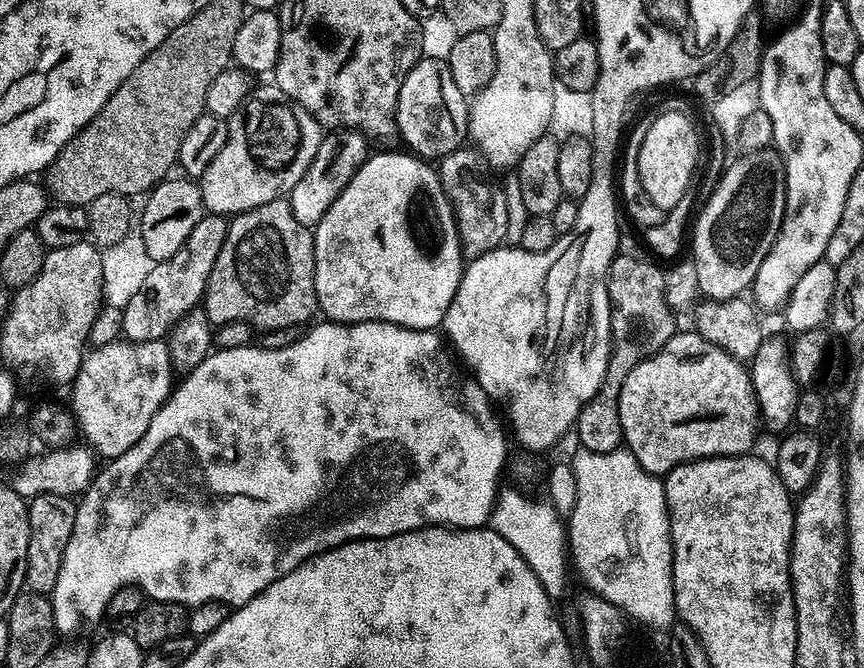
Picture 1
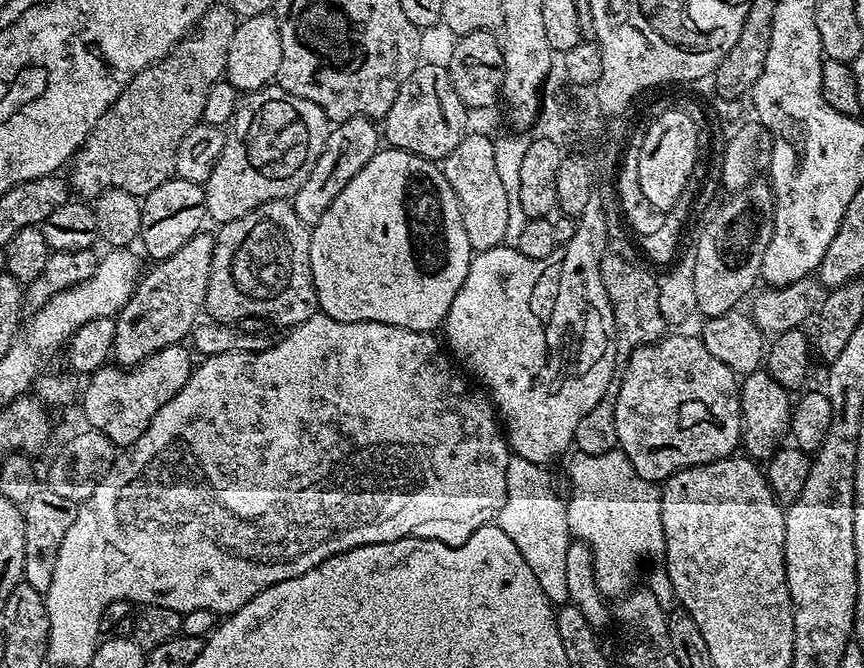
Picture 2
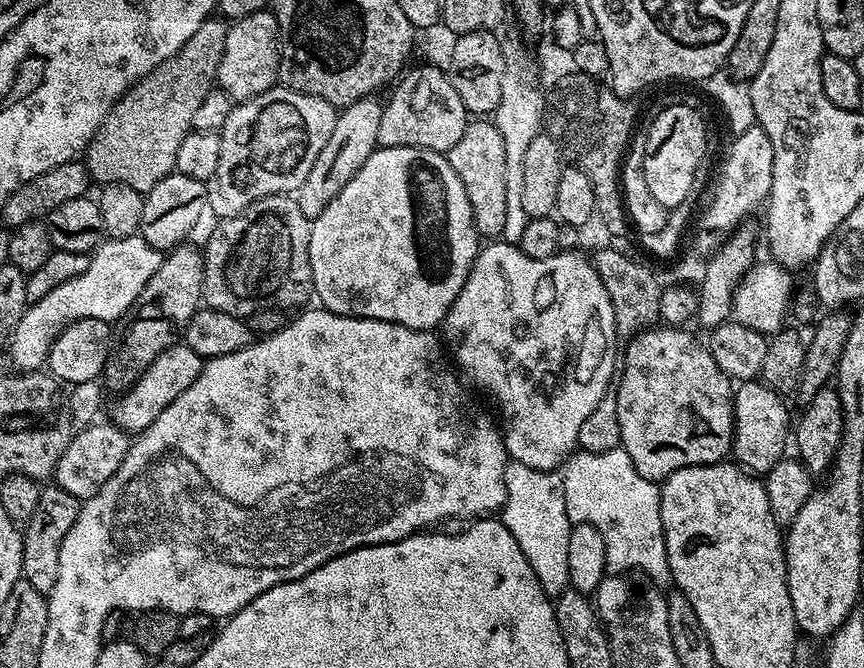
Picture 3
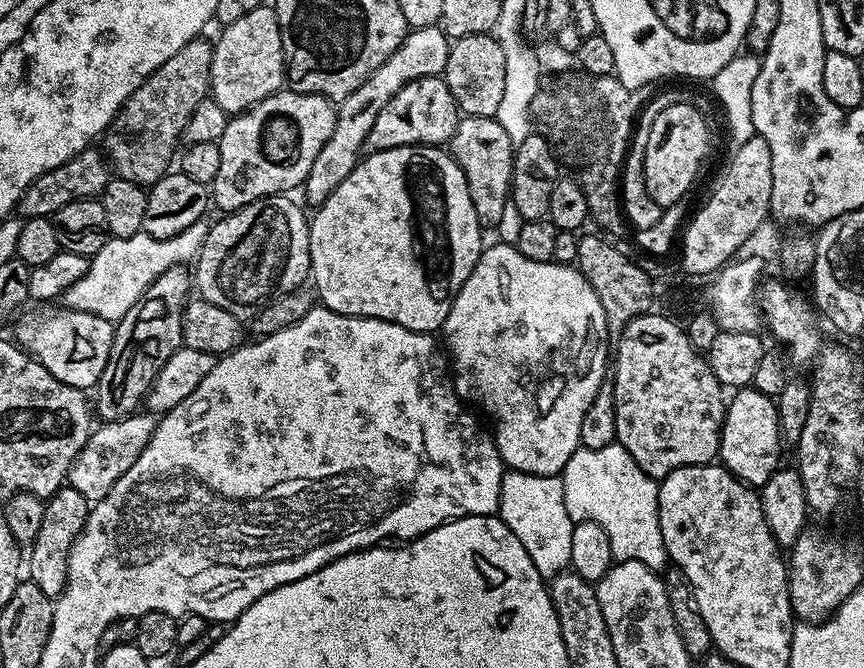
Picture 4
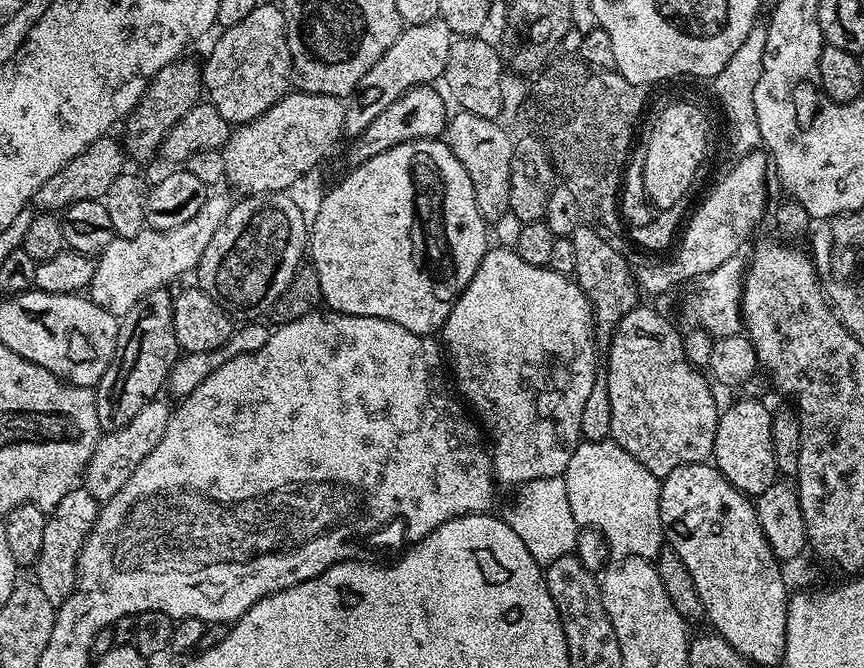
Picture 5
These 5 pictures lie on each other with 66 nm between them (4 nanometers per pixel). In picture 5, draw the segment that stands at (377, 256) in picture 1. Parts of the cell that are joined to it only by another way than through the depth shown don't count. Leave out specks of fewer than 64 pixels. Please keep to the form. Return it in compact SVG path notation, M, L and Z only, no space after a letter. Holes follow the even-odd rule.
M437 138L415 140L409 144L394 146L394 150L386 150L386 154L378 154L378 158L370 158L370 162L357 164L351 171L352 173L341 184L334 185L325 194L324 201L316 212L316 221L313 219L310 224L310 264L318 274L318 282L322 286L324 295L323 303L331 311L341 312L344 316L382 318L419 336L439 333L454 302L460 297L462 290L466 290L470 278L474 278L474 270L478 270L485 252L490 247L490 228L482 218L482 214L478 214L478 202L474 202L474 186L470 186L470 178L466 178L466 170L462 170L462 162L454 158L454 154L443 139Z

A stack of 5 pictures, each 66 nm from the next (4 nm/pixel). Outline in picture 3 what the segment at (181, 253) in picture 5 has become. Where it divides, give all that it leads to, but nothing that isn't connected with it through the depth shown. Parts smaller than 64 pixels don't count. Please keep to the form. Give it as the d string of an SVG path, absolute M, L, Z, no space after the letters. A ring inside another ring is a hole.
M139 234L121 240L105 239L91 253L82 274L62 282L62 286L56 286L45 297L33 301L24 309L24 314L10 337L8 358L13 369L19 372L39 371L47 363L53 342L66 326L75 321L84 321L86 318L109 324L119 321L137 300L146 282L154 278L154 270L158 270L161 259L161 249L150 246L150 242L143 240Z

